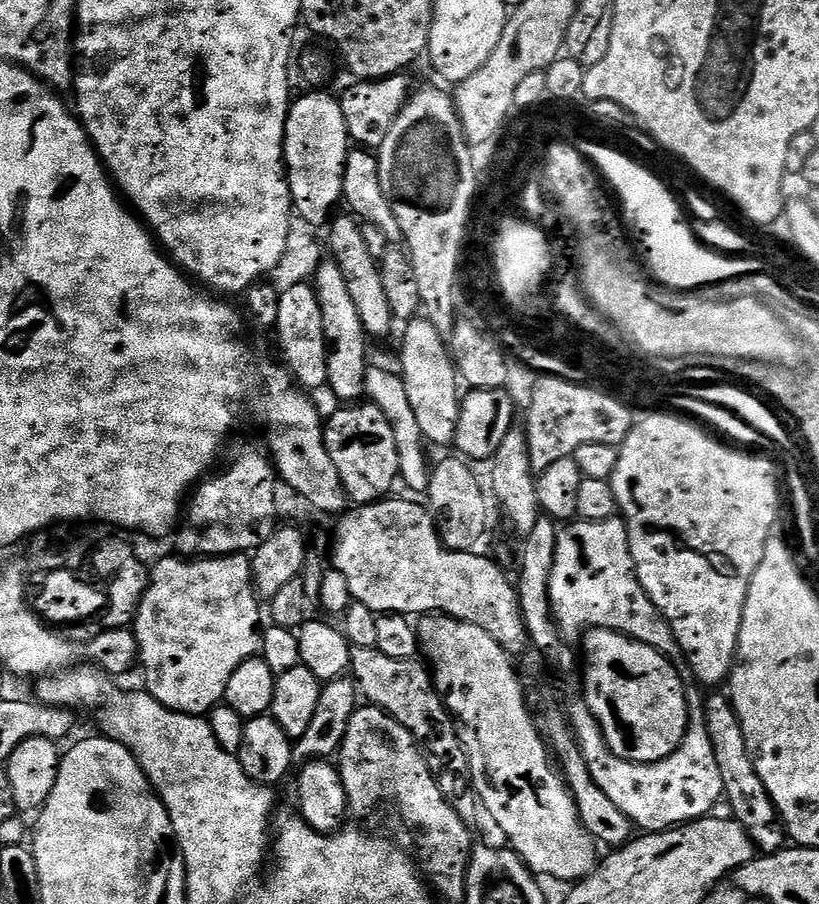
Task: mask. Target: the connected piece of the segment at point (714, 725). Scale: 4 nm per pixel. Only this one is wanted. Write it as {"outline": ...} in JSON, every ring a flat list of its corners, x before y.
{"outline":[[709,695,704,702,706,726,710,730,710,742,714,746,714,758,718,758,718,774,722,774,722,786,726,793,726,804,732,807,731,815,750,834,757,853,782,852,786,847,786,833,780,815,776,813,776,803,770,798,758,770,754,770,752,755,748,753,746,738,738,722,736,707,727,695]]}

